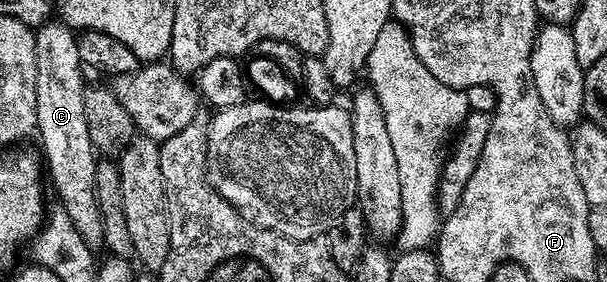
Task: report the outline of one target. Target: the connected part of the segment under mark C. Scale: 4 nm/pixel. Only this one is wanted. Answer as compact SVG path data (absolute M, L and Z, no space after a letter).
M60 21L41 24L34 32L36 37L36 121L37 137L41 139L43 159L53 185L61 197L62 208L79 229L84 243L92 250L103 244L104 223L96 199L95 173L98 158L93 148L84 116L83 93L85 74L76 34Z

